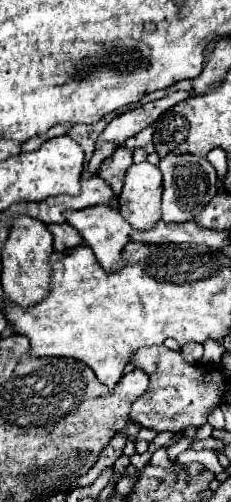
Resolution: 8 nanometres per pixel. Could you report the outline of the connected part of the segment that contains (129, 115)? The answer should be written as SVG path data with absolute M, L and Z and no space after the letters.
M173 92L161 100L155 100L155 102L149 102L145 106L139 106L135 110L129 110L121 116L117 116L105 130L103 134L99 136L97 140L97 146L101 146L103 142L117 142L117 144L123 144L127 138L139 134L143 128L151 126L165 110L169 110L171 106L187 100L195 96L195 92Z

